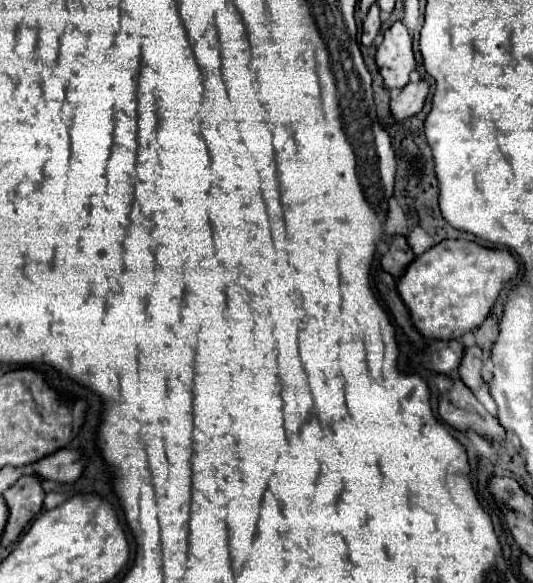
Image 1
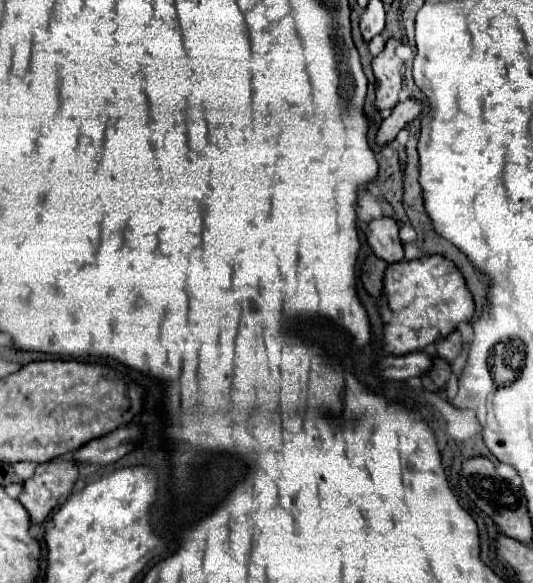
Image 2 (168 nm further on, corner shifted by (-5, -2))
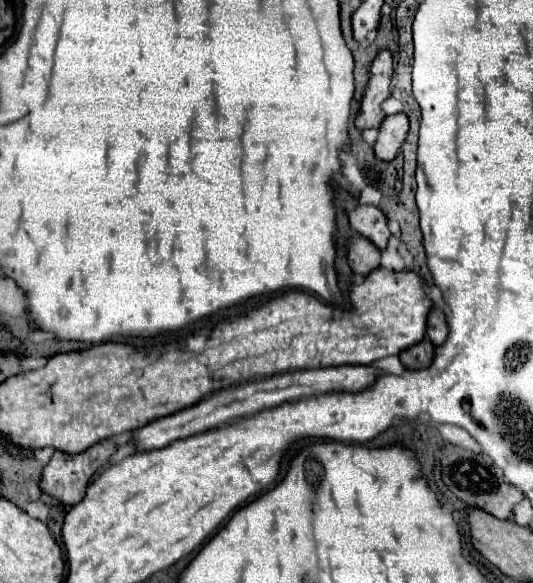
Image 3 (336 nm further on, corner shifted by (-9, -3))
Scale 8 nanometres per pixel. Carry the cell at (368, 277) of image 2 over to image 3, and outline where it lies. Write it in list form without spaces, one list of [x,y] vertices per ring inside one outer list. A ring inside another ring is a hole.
[[[353,235],[347,243],[347,263],[349,267],[359,273],[359,275],[367,275],[369,271],[379,267],[379,257],[381,251],[365,237],[361,235]]]

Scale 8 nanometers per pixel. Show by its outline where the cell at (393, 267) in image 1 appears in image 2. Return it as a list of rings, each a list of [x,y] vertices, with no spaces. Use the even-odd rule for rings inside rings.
[[[379,218],[379,220],[369,222],[367,242],[369,242],[373,254],[389,264],[405,260],[403,244],[399,238],[399,226],[391,218]]]

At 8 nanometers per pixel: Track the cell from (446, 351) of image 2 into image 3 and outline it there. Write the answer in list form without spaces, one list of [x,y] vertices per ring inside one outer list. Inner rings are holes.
[[[433,307],[427,317],[427,337],[433,345],[441,345],[447,339],[447,323],[445,313],[439,307]]]

